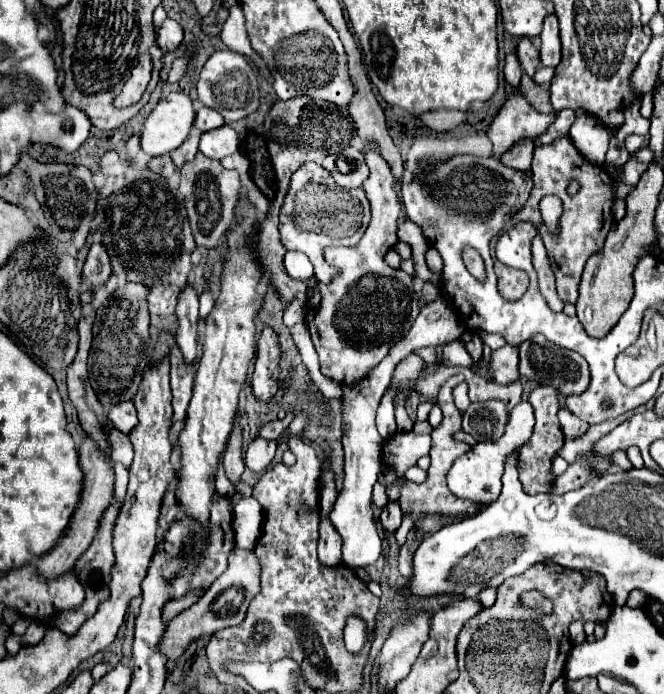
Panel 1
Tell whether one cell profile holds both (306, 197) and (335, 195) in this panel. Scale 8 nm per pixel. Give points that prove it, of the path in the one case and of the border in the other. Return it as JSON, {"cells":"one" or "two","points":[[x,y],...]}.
{"cells":"one","points":[[321,198]]}

